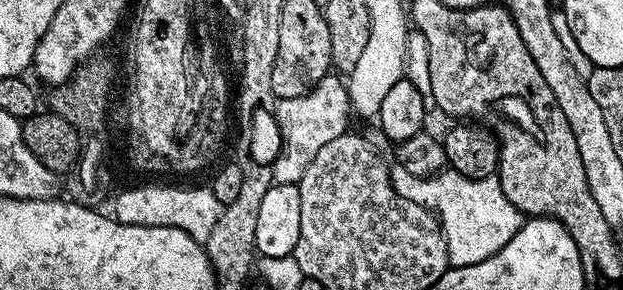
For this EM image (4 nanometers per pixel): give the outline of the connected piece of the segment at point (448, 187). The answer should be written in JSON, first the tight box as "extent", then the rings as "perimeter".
{"extent":[391,168,525,267],"perimeter":[[[395,168],[391,170],[391,183],[397,196],[421,204],[421,208],[430,210],[438,218],[447,245],[447,261],[452,267],[472,266],[489,260],[489,256],[501,252],[501,248],[517,236],[525,221],[525,215],[509,204],[509,196],[501,192],[501,184],[495,176],[466,178],[456,170],[444,168],[430,178],[422,178]]]}

